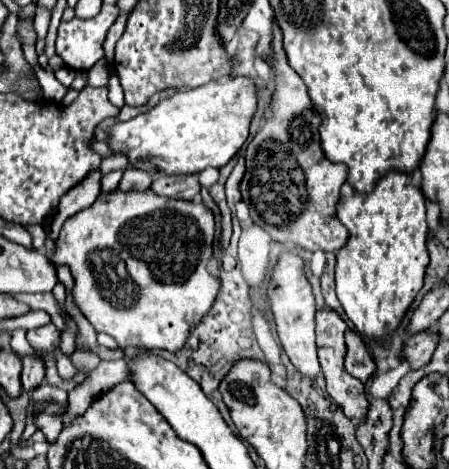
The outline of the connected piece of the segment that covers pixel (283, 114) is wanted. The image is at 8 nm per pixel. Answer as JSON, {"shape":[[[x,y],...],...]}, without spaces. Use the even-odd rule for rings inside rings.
{"shape":[[[274,24],[272,70],[276,74],[274,122],[266,122],[246,150],[246,176],[240,184],[242,200],[250,208],[254,224],[264,228],[276,242],[296,244],[304,250],[336,252],[346,246],[348,230],[336,218],[336,202],[346,182],[344,164],[326,160],[320,148],[320,116],[312,108],[302,78],[288,66],[282,50],[282,32]]]}

